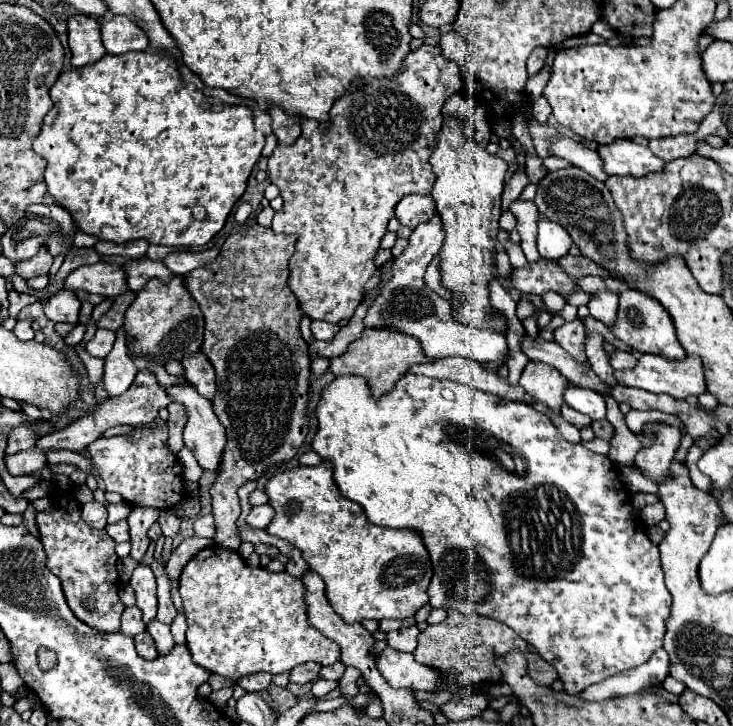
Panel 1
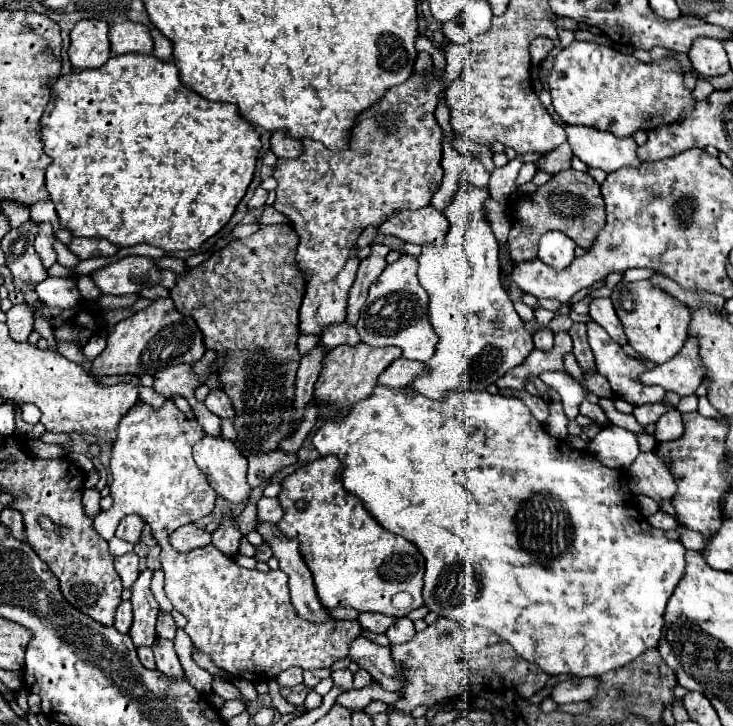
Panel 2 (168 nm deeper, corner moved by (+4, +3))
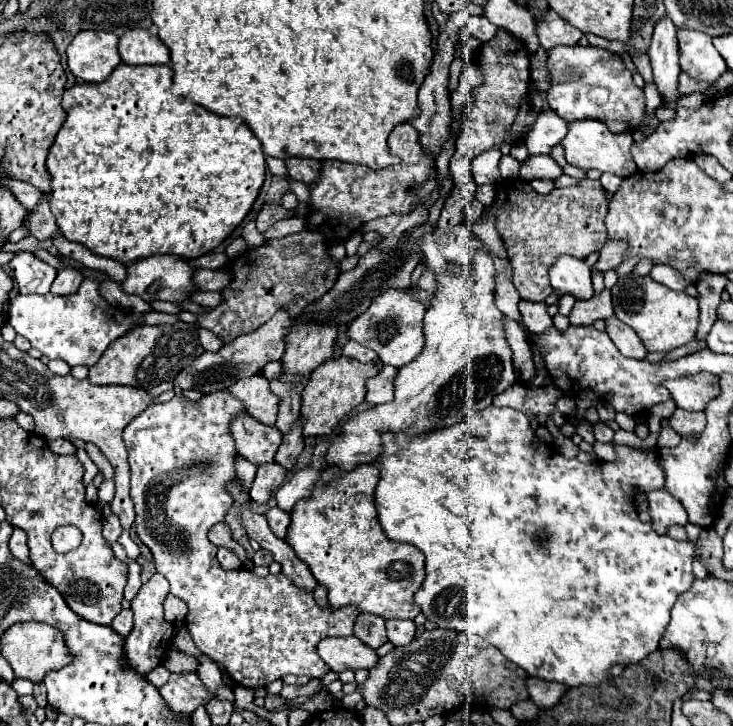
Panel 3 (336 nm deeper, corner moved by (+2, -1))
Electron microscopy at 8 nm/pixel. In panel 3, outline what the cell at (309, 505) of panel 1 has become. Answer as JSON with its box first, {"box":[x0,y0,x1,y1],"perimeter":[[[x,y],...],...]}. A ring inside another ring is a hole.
{"box":[286,464,424,620],"perimeter":[[[374,464],[356,466],[352,472],[326,468],[322,478],[312,496],[296,504],[286,542],[308,564],[314,578],[324,584],[332,608],[354,604],[384,620],[414,620],[420,608],[412,596],[424,582],[424,554],[416,546],[388,540],[380,528],[374,508],[378,468]]]}

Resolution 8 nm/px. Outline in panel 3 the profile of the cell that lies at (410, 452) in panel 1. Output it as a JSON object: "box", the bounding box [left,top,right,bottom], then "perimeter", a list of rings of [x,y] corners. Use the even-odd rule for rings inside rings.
{"box":[376,406,692,709],"perimeter":[[[488,406],[476,412],[472,418],[464,418],[460,424],[452,428],[444,428],[424,436],[406,436],[406,434],[382,434],[384,452],[380,456],[380,482],[376,486],[376,510],[378,520],[386,536],[394,542],[408,542],[420,548],[426,556],[426,580],[420,590],[414,594],[414,602],[420,606],[422,614],[434,622],[438,628],[460,630],[468,634],[482,636],[486,642],[494,644],[506,660],[514,662],[530,676],[538,676],[548,682],[560,682],[564,686],[596,686],[601,691],[602,703],[613,709],[622,707],[622,699],[618,690],[610,686],[608,670],[612,665],[635,664],[648,654],[658,649],[662,628],[670,622],[670,608],[676,598],[686,592],[692,582],[692,542],[676,542],[670,536],[658,536],[650,524],[644,524],[638,518],[634,508],[636,492],[650,492],[664,488],[664,472],[658,464],[658,446],[652,448],[630,448],[616,446],[618,460],[616,462],[592,462],[582,464],[580,460],[568,460],[550,444],[542,444],[536,432],[530,428],[530,420],[522,412],[514,412],[512,408],[496,408]]]}

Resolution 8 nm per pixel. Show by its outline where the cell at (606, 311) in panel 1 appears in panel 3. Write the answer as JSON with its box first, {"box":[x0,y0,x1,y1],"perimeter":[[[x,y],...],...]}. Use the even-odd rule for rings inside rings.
{"box":[606,316,646,358],"perimeter":[[[616,316],[608,318],[606,320],[606,332],[610,336],[610,340],[616,344],[616,348],[624,354],[624,356],[630,356],[630,358],[646,358],[646,348],[642,344],[642,340],[638,338],[638,334],[622,324],[622,320],[618,320]]]}

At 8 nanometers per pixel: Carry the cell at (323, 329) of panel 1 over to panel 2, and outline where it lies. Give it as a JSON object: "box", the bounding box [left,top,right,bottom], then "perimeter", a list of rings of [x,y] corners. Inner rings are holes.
{"box":[320,322,360,348],"perimeter":[[[340,322],[340,324],[332,324],[332,328],[324,328],[324,332],[320,332],[320,344],[324,344],[326,348],[336,348],[342,344],[358,344],[360,336],[356,332],[354,326],[350,326],[348,322]]]}

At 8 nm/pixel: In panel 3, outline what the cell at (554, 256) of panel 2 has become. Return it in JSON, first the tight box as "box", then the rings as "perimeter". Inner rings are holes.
{"box":[550,256,594,300],"perimeter":[[[560,256],[550,268],[552,288],[562,294],[572,294],[576,300],[590,300],[594,296],[590,268],[584,260],[572,256]]]}

